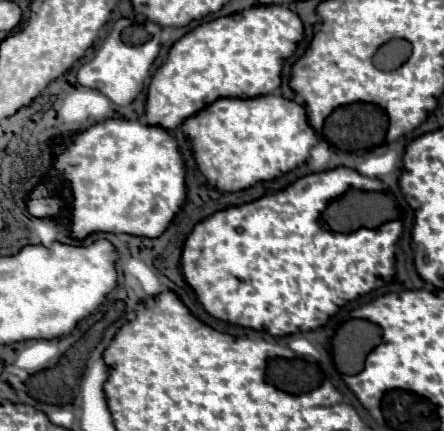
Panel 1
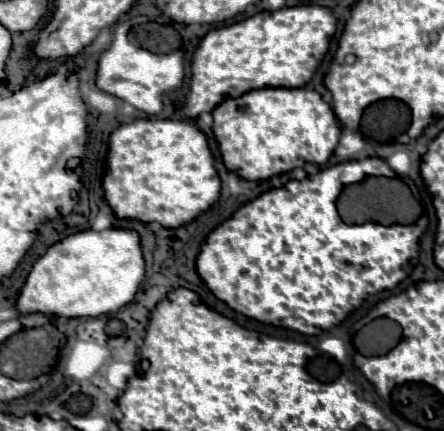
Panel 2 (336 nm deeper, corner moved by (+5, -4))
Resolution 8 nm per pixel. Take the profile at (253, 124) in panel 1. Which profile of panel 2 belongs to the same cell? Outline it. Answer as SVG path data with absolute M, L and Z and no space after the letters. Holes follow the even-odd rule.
M257 89L257 91L245 93L237 99L225 99L221 105L215 107L213 109L213 133L215 133L215 141L221 151L225 167L241 179L259 181L259 179L269 179L269 177L293 171L307 163L313 163L313 165L327 163L327 159L331 157L331 153L339 141L341 127L335 121L331 107L315 91Z

